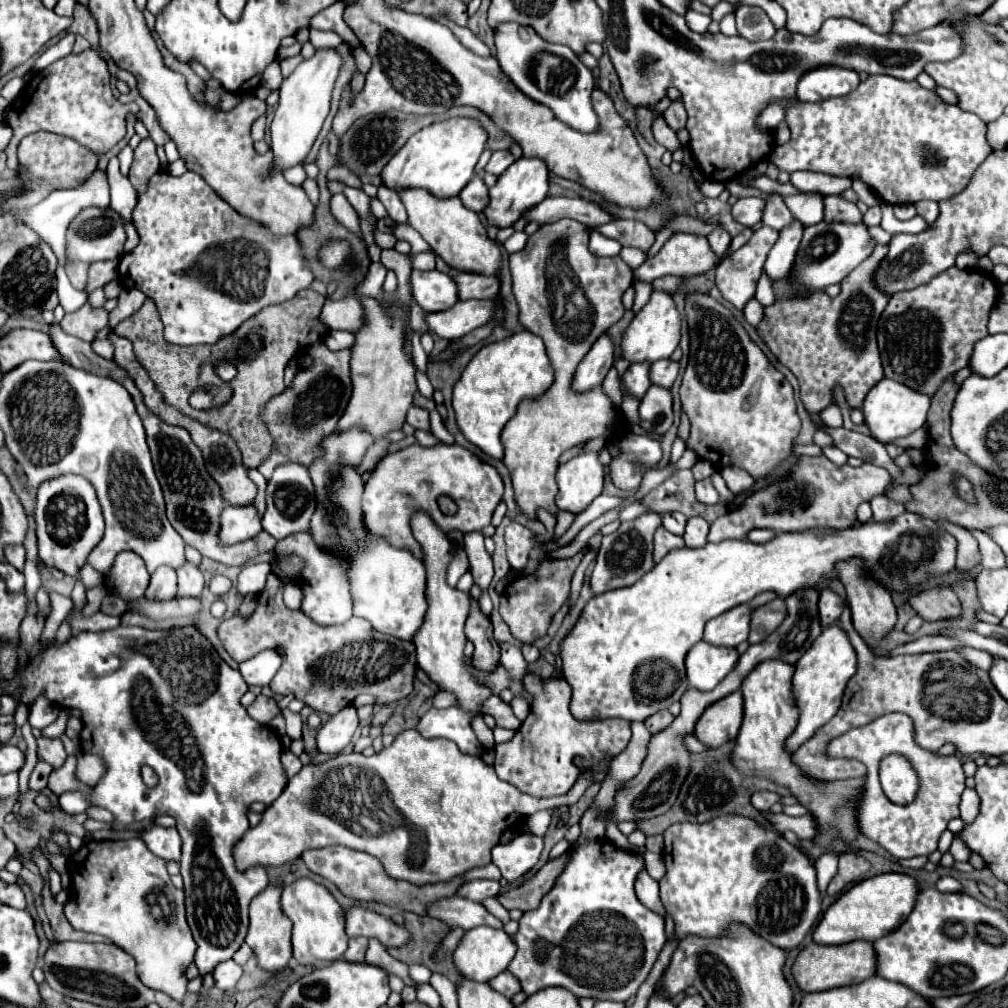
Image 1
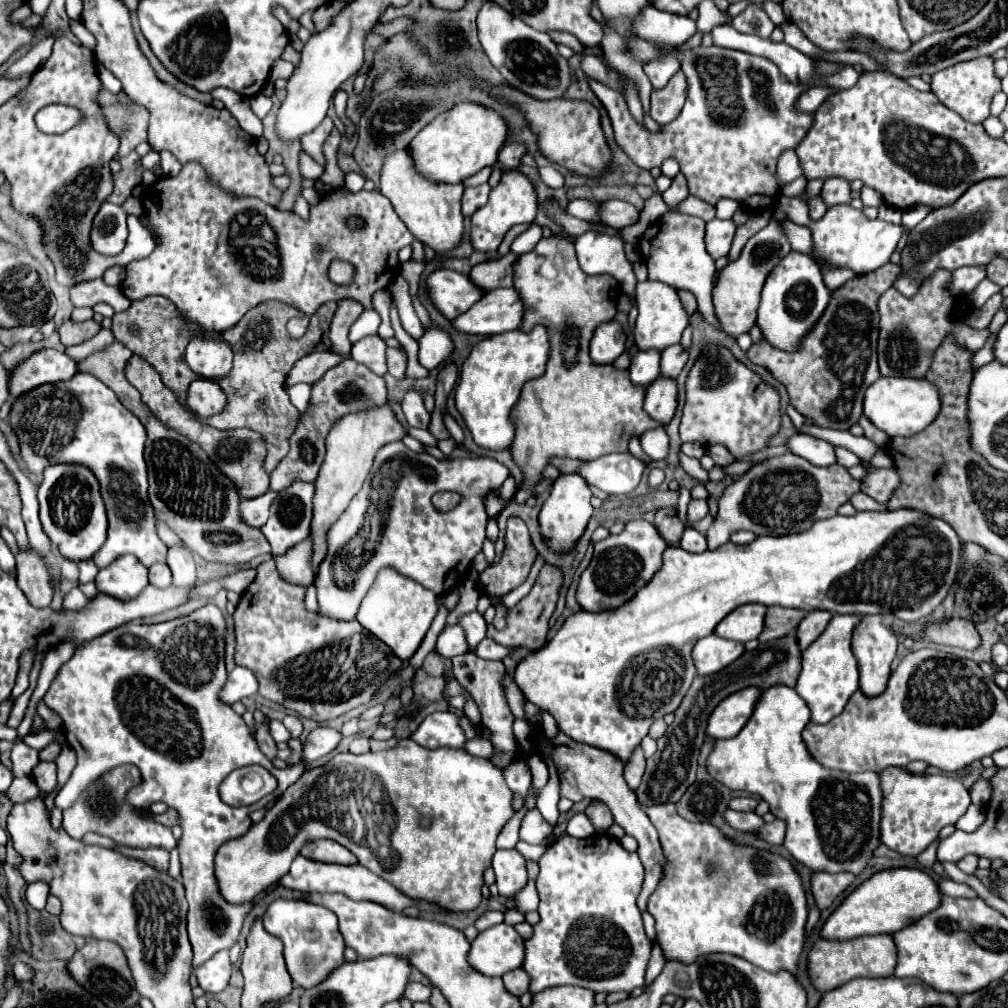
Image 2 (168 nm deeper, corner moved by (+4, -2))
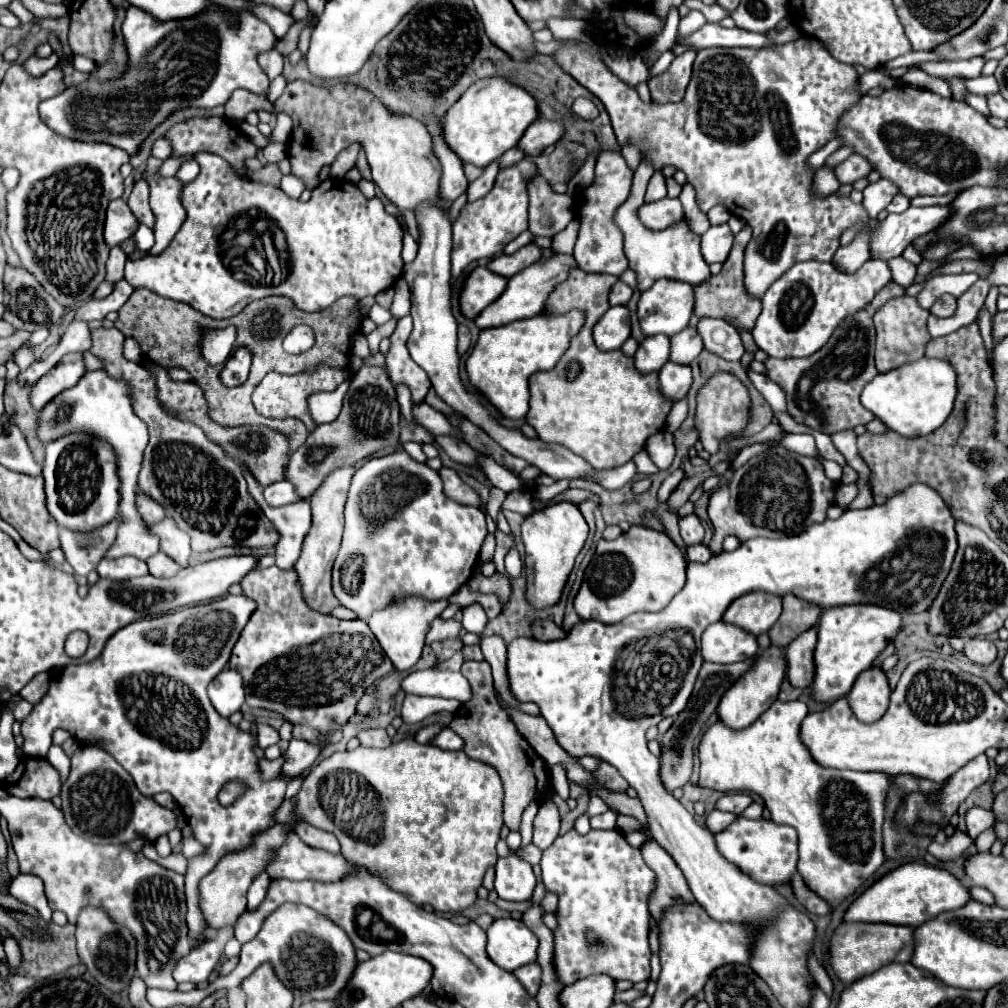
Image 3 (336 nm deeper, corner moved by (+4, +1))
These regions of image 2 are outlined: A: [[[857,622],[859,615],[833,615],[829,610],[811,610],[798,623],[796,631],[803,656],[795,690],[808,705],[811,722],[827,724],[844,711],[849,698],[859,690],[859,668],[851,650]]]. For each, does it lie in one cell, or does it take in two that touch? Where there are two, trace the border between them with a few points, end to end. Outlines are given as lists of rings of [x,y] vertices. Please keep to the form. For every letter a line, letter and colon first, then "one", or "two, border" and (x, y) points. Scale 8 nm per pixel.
A: two, border (833, 615), (825, 628), (804, 650)

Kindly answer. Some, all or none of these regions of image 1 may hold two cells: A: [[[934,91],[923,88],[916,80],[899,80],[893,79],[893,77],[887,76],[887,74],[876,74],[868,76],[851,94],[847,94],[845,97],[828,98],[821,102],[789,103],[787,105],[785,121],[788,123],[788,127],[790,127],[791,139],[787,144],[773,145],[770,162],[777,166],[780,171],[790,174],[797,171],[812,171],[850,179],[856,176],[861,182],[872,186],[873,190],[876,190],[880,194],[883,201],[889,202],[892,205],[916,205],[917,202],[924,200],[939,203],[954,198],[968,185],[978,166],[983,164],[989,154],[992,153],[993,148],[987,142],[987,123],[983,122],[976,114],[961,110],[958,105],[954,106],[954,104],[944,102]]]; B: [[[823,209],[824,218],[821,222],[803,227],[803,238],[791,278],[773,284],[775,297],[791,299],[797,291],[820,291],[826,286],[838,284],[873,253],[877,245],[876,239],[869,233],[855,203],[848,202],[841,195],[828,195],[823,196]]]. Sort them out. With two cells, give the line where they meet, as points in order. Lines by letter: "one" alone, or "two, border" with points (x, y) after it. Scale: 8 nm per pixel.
A: one
B: two, border (822, 219), (851, 223), (861, 221)

